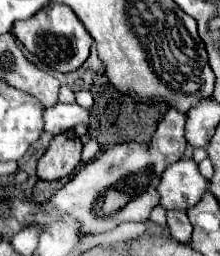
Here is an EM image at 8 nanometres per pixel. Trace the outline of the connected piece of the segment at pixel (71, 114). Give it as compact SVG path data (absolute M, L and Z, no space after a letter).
M57 102L55 106L45 110L45 130L51 134L63 134L73 130L79 124L85 124L91 128L95 118L87 108L81 108L77 102L73 104L61 104Z

